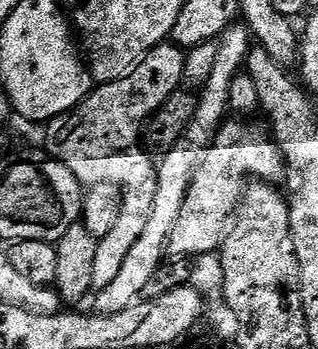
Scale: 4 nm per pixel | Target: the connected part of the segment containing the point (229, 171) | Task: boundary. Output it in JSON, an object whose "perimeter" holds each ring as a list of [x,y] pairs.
{"perimeter":[[[249,120],[226,121],[213,143],[205,149],[201,162],[195,168],[183,208],[179,208],[179,218],[175,228],[171,228],[170,255],[193,260],[200,254],[220,251],[225,241],[227,227],[236,215],[241,195],[250,180],[260,180],[277,184],[286,177],[287,167],[281,156],[281,149],[264,129],[252,126]]]}

